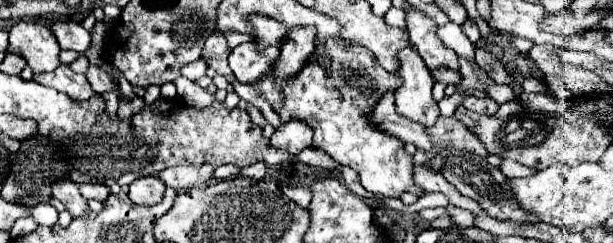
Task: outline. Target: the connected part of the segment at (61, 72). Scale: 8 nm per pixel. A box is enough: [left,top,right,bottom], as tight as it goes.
[34,65,92,103]

